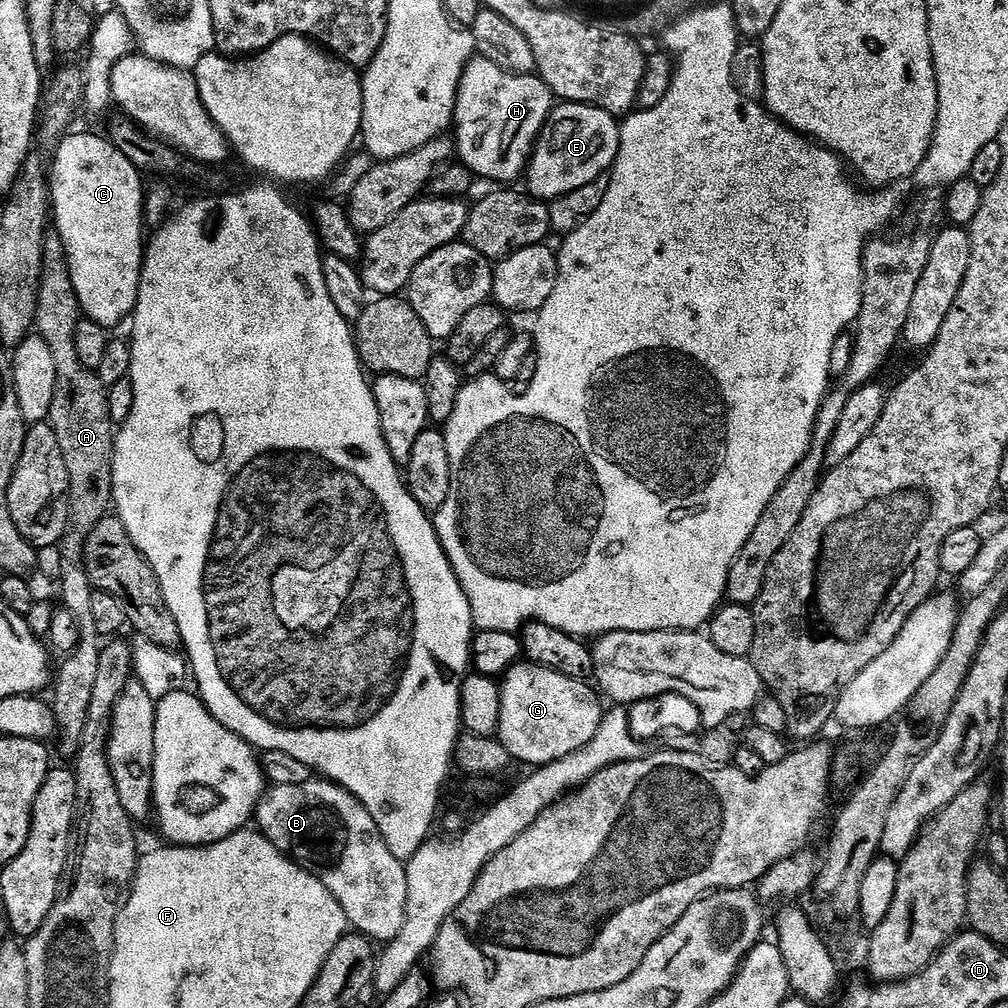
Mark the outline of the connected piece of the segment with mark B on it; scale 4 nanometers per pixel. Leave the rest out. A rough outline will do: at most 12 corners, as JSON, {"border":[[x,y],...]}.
{"border":[[323,778],[271,785],[254,824],[359,935],[398,938],[405,861]]}

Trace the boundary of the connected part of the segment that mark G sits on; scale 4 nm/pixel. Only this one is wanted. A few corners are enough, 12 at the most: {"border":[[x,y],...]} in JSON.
{"border":[[531,662],[500,684],[513,761],[582,750],[606,711],[591,683]]}

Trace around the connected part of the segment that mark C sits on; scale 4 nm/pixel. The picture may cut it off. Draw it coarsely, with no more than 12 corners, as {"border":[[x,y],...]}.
{"border":[[88,132],[50,165],[50,212],[81,313],[136,311],[141,169]]}

